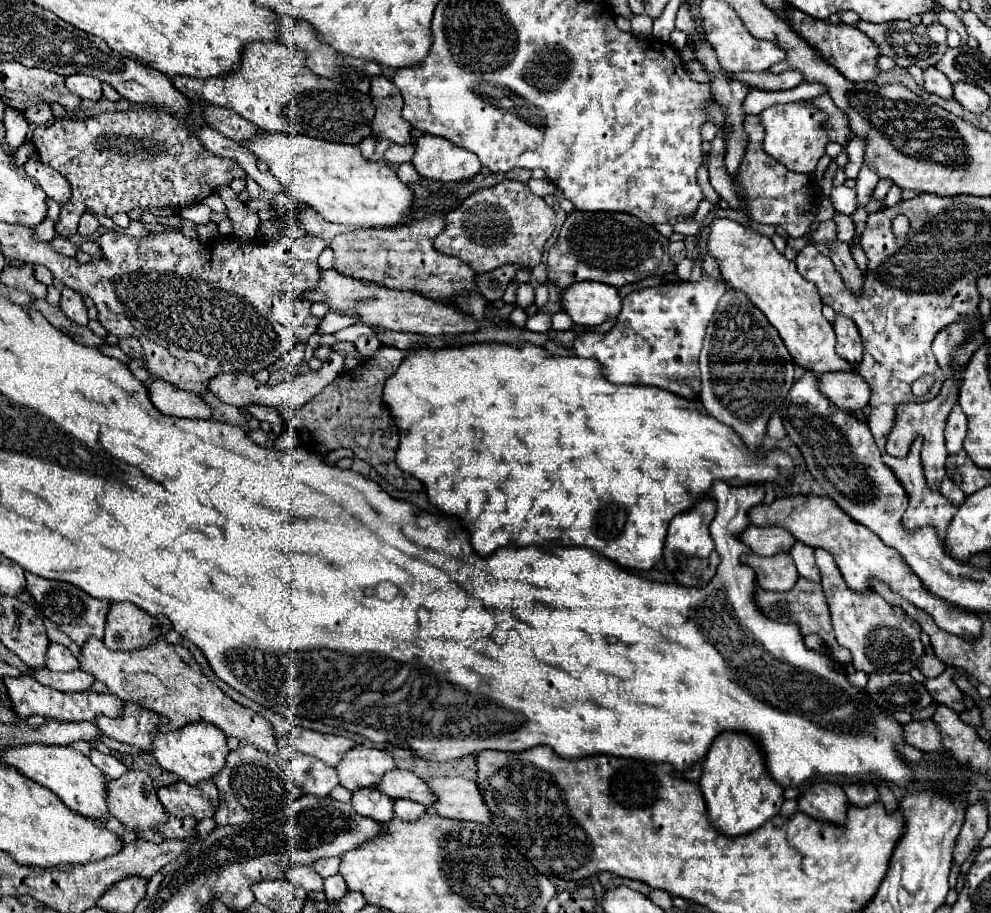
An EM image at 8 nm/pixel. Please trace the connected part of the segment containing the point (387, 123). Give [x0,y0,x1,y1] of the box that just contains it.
[371,75,411,145]

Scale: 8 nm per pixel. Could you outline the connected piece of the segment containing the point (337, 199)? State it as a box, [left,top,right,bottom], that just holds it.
[241,131,413,227]

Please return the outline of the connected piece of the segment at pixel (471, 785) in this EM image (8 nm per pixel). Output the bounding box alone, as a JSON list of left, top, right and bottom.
[427,777,489,823]

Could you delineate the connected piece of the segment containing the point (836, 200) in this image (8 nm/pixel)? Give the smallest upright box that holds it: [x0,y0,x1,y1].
[829,185,855,215]

